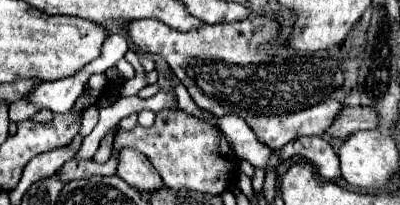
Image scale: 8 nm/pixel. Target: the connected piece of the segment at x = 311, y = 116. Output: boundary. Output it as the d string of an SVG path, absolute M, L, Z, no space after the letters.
M328 99L292 115L254 117L248 121L248 125L256 133L258 141L276 151L300 137L324 135L328 127L332 127L342 109L344 109L342 101Z

